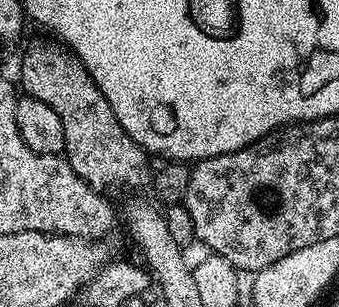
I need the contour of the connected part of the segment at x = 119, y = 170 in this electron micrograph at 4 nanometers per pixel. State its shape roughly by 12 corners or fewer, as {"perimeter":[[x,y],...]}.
{"perimeter":[[62,44],[23,57],[22,92],[65,127],[67,162],[100,191],[148,184],[148,154]]}

